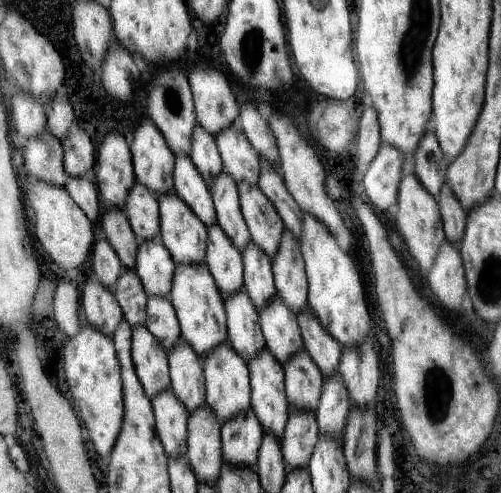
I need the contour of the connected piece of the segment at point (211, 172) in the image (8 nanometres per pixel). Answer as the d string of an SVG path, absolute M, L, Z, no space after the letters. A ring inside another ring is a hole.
M198 123L192 133L192 145L190 145L190 159L196 169L202 173L206 186L210 188L212 179L222 171L223 163L215 141L215 136L204 131Z

